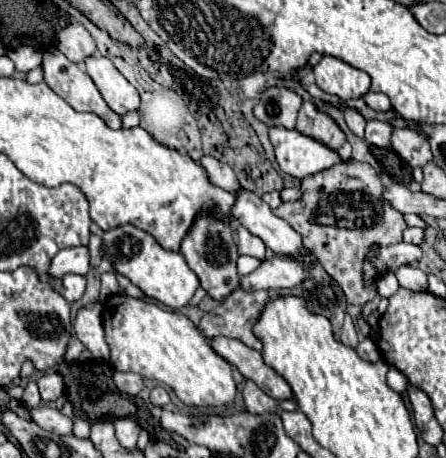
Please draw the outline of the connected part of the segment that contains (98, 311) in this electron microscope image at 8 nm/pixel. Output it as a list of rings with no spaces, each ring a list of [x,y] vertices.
[[[96,302],[92,306],[86,306],[78,312],[74,320],[76,338],[84,344],[84,348],[92,354],[96,362],[108,362],[110,348],[104,340],[104,326],[102,326],[102,304]]]

